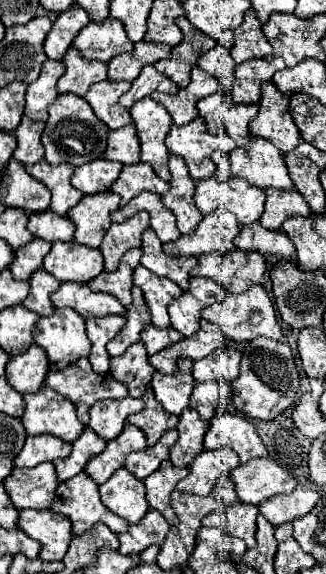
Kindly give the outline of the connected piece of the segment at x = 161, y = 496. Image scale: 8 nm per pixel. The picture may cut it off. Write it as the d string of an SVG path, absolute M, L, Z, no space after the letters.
M167 461L167 463L161 463L161 467L145 479L145 487L147 487L145 495L147 495L149 507L157 509L167 519L169 525L179 523L177 515L171 509L169 495L175 489L177 481L183 479L185 475L189 475L187 467L175 467L171 461Z

